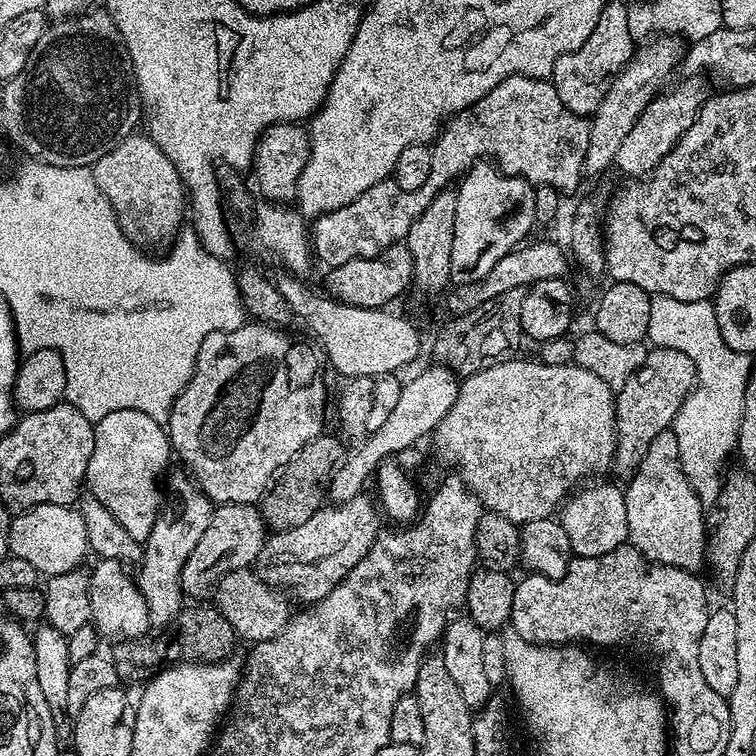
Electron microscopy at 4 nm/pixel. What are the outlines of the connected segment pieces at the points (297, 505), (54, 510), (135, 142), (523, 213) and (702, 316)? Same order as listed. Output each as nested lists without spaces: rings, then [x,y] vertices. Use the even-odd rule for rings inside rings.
[[[321,434],[315,436],[284,469],[275,477],[274,483],[262,497],[259,505],[260,513],[272,530],[283,530],[302,526],[306,518],[310,518],[319,508],[325,507],[328,485],[335,474],[337,465],[345,456],[345,445],[340,445],[332,436]]]
[[[44,503],[30,511],[15,515],[8,526],[8,551],[34,566],[36,572],[46,578],[75,571],[88,554],[85,520],[79,509],[68,505],[56,506]]]
[[[133,134],[118,142],[110,154],[102,154],[98,162],[91,165],[94,174],[96,188],[102,190],[102,194],[110,202],[110,206],[116,211],[116,217],[122,231],[128,235],[129,240],[141,249],[160,248],[171,245],[181,231],[184,216],[186,220],[186,189],[180,181],[178,170],[170,158],[147,134]]]
[[[481,162],[464,173],[455,194],[458,211],[454,217],[454,250],[450,250],[451,283],[473,284],[494,270],[498,258],[506,258],[525,243],[524,235],[536,224],[536,188],[521,176],[507,176],[495,164]]]
[[[652,296],[647,339],[653,340],[651,343],[657,348],[682,350],[682,354],[694,362],[696,386],[682,402],[670,431],[678,438],[681,470],[700,503],[711,506],[720,493],[728,455],[731,457],[736,451],[742,402],[746,402],[746,386],[754,374],[753,357],[746,352],[730,350],[730,346],[722,342],[716,306],[711,299],[678,302],[678,298]]]

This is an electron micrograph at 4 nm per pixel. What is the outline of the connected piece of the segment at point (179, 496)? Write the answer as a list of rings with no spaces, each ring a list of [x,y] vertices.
[[[179,471],[172,474],[170,472],[167,477],[167,502],[161,507],[150,538],[143,543],[138,566],[140,568],[138,574],[136,573],[136,585],[147,604],[148,622],[153,629],[164,628],[170,623],[173,625],[179,617],[184,606],[184,593],[180,585],[181,571],[210,524],[214,509],[212,501],[197,487],[195,481],[185,471]]]

